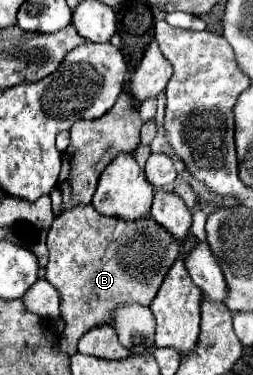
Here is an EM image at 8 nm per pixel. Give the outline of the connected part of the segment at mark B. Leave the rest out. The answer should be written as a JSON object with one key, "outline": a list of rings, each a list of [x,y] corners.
{"outline":[[[88,204],[62,212],[54,218],[48,234],[48,250],[50,250],[50,260],[46,266],[46,280],[54,284],[54,288],[60,294],[60,318],[66,324],[64,334],[60,338],[60,350],[72,356],[76,354],[76,344],[82,334],[86,334],[96,326],[114,324],[116,308],[126,304],[150,306],[166,272],[170,270],[170,264],[174,264],[174,260],[180,256],[182,246],[152,218],[138,222],[124,222],[120,218],[100,216]]]}

